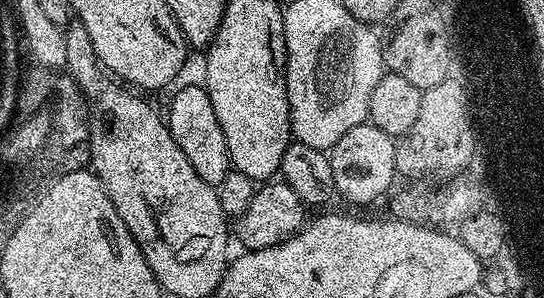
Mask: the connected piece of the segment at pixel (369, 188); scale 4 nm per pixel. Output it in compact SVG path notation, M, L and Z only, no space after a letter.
M371 122L354 126L354 130L342 134L330 150L330 177L337 190L356 204L368 204L378 199L391 186L392 179L397 179L396 146L397 141L390 134L378 130Z

